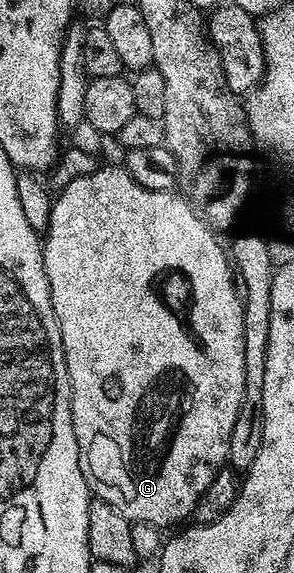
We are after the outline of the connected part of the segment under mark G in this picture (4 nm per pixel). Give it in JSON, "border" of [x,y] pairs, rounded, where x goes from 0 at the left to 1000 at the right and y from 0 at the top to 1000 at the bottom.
{"border":[[[422,288],[344,290],[306,304],[276,304],[221,325],[221,333],[180,347],[167,400],[146,415],[153,473],[173,510],[173,531],[201,565],[214,614],[228,628],[241,719],[255,768],[269,775],[269,810],[306,857],[340,874],[378,880],[442,913],[497,911],[537,921],[599,920],[653,899],[677,866],[704,859],[718,838],[769,818],[786,775],[786,747],[813,726],[827,698],[827,532],[823,515],[799,497],[799,471],[782,445],[752,431],[741,410],[670,372],[670,361],[612,335],[517,332],[466,321]]]}

